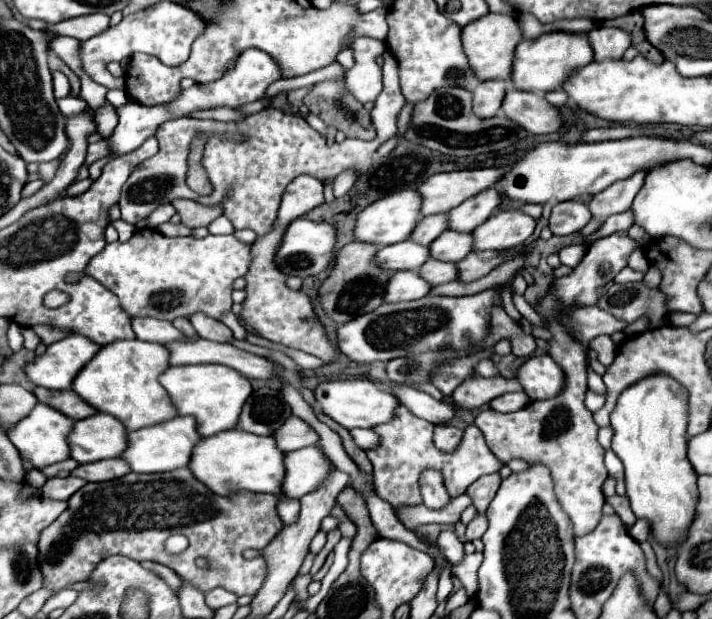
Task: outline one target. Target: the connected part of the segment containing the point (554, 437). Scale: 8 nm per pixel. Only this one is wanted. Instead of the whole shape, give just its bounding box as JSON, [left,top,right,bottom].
[475,318,607,536]

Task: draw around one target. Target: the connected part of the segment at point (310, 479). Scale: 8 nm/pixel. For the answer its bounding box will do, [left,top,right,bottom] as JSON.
[281,446,331,498]

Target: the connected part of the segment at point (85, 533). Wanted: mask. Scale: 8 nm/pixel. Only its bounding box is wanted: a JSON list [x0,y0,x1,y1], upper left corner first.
[39,468,283,596]

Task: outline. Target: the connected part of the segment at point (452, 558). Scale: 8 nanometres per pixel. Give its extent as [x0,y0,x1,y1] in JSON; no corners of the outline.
[437,530,465,566]

